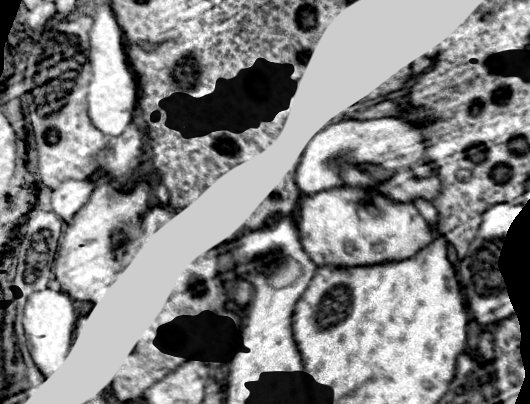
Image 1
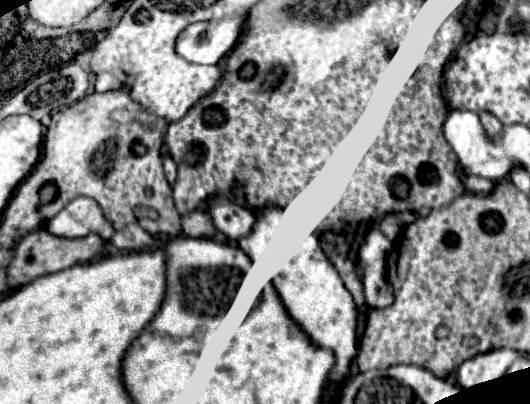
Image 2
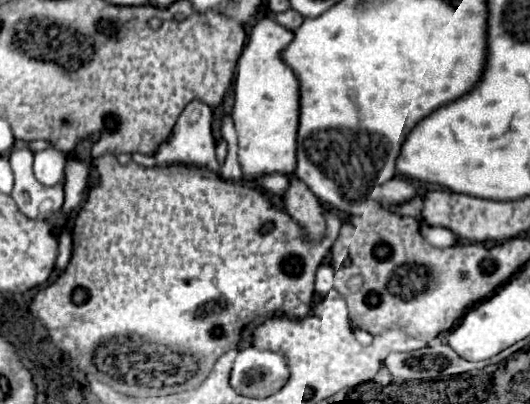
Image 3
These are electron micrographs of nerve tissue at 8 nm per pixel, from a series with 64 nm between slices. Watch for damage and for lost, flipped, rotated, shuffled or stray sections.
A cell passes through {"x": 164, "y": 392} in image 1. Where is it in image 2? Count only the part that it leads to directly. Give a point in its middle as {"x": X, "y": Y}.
{"x": 81, "y": 216}

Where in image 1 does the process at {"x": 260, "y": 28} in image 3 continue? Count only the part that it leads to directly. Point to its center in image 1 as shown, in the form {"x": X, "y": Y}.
{"x": 356, "y": 229}

